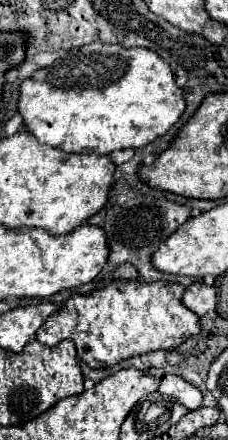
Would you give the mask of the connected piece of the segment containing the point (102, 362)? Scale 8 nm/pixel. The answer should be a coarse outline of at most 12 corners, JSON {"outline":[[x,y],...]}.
{"outline":[[179,283],[73,295],[37,341],[93,369],[203,331]]}

